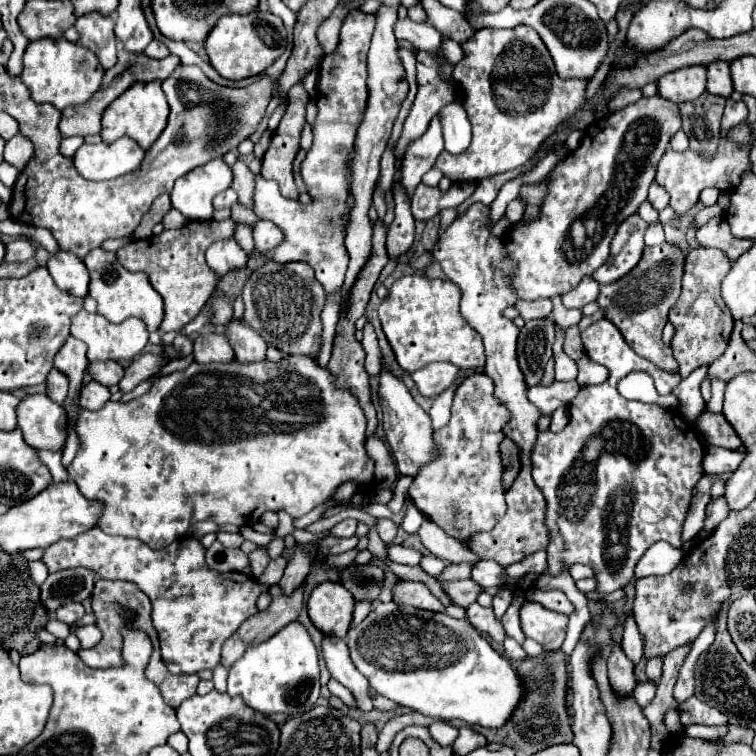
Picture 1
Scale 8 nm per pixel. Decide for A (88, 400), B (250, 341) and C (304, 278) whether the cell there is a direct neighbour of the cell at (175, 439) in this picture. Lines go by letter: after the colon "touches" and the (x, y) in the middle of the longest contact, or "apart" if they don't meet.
A: touches (97, 409)
B: touches (248, 363)
C: touches (301, 355)

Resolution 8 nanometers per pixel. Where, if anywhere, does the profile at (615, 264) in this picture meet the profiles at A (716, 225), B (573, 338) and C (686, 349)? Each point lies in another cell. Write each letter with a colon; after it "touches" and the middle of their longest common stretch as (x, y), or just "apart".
A: apart
B: apart
C: apart

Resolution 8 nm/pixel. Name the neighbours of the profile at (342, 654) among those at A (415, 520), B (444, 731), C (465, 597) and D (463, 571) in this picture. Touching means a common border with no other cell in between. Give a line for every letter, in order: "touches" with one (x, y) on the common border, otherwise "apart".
A: apart
B: apart
C: apart
D: apart

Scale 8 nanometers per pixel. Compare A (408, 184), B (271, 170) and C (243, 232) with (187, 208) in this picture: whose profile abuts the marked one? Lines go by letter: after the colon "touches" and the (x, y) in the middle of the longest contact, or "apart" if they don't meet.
A: apart
B: apart
C: apart

